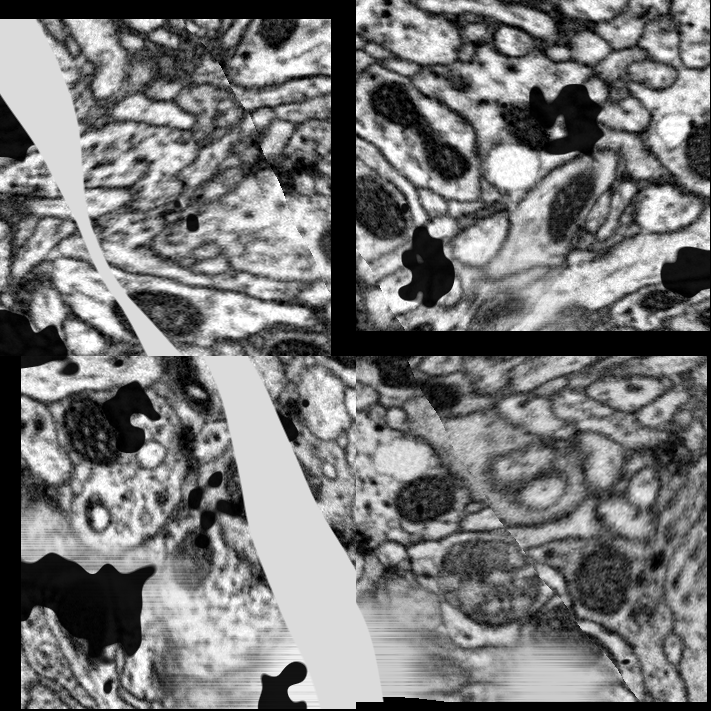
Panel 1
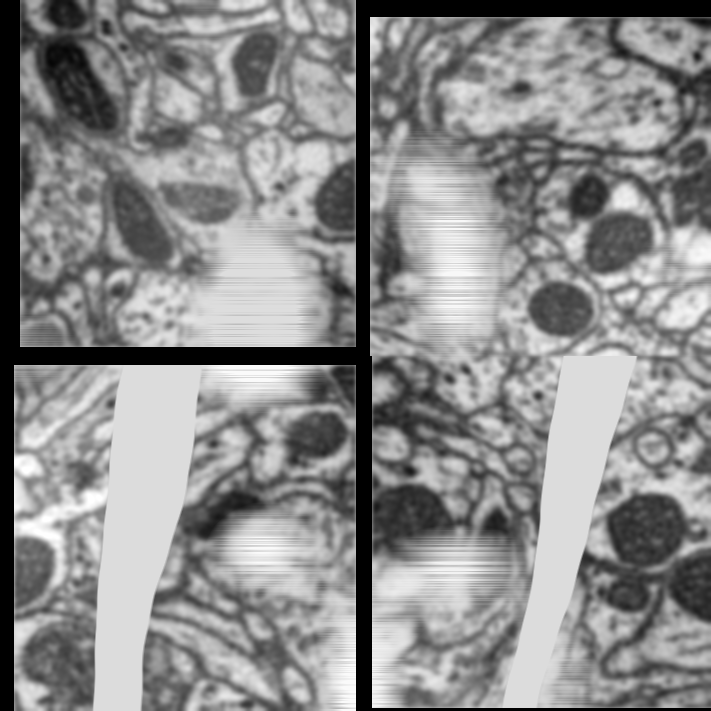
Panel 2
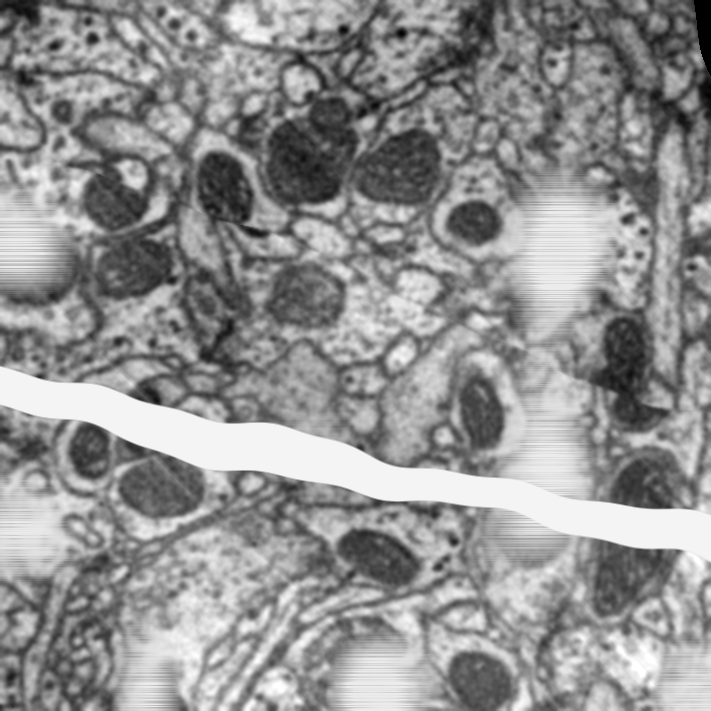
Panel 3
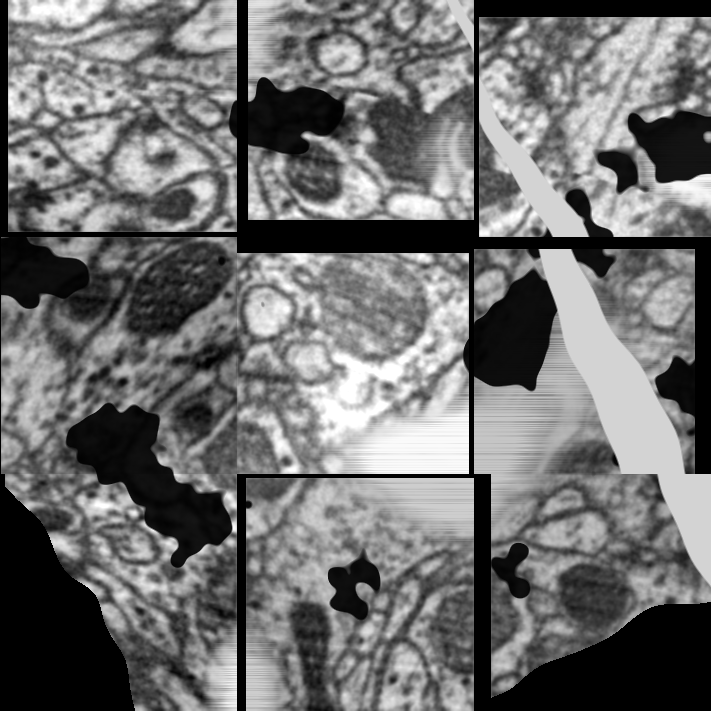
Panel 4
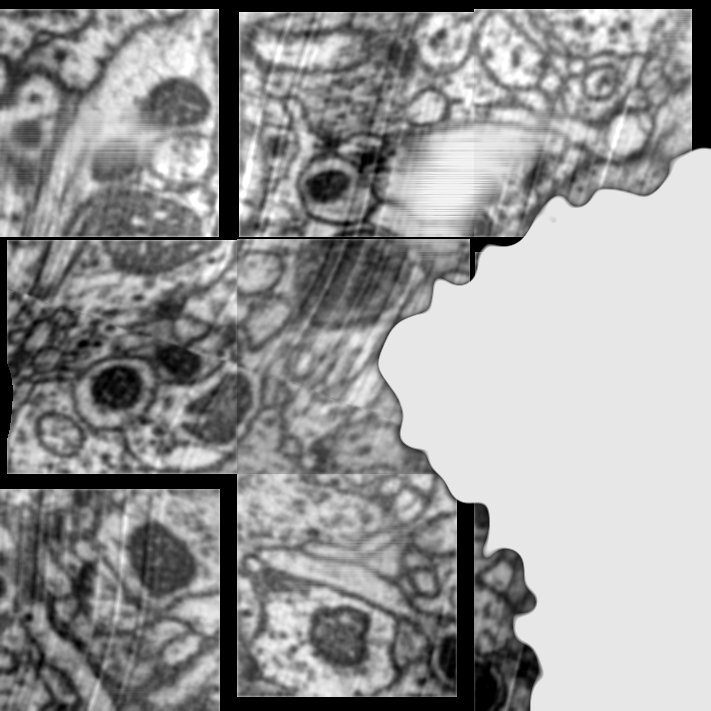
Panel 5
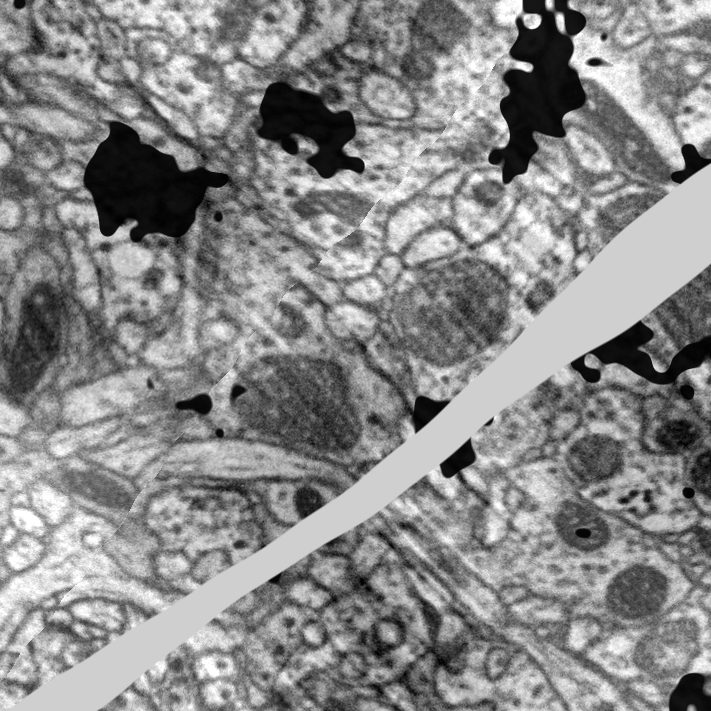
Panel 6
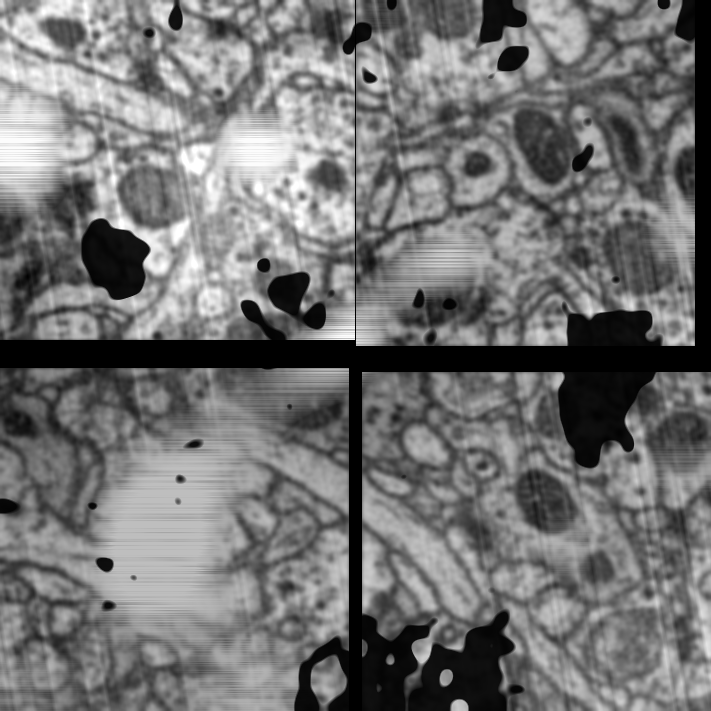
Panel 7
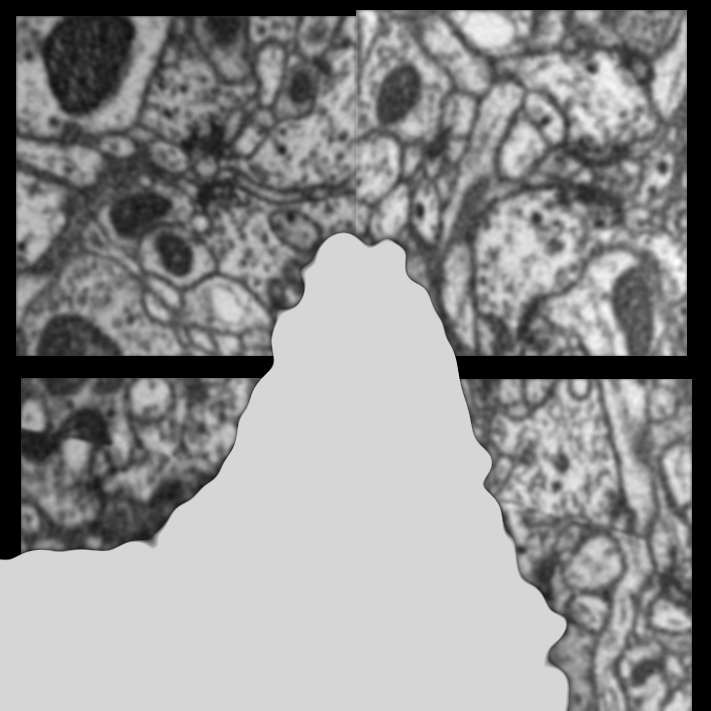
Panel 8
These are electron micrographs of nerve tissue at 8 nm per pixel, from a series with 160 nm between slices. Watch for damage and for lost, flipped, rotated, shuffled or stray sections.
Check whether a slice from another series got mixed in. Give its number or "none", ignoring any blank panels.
none

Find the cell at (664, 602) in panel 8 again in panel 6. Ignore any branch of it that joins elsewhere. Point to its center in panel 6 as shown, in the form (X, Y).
(22, 553)

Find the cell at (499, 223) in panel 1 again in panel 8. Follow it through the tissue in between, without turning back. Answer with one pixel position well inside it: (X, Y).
(223, 304)

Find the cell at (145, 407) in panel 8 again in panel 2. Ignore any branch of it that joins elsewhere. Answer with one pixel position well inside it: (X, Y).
(391, 442)

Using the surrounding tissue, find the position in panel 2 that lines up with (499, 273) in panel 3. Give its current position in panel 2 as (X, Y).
(550, 353)

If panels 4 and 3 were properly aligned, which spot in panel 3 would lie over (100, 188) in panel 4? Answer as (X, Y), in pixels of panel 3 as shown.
(31, 144)

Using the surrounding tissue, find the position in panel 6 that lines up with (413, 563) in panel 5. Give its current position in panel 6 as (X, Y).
(400, 615)

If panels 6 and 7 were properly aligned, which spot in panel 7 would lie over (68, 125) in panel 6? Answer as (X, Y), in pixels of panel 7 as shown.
(81, 93)

